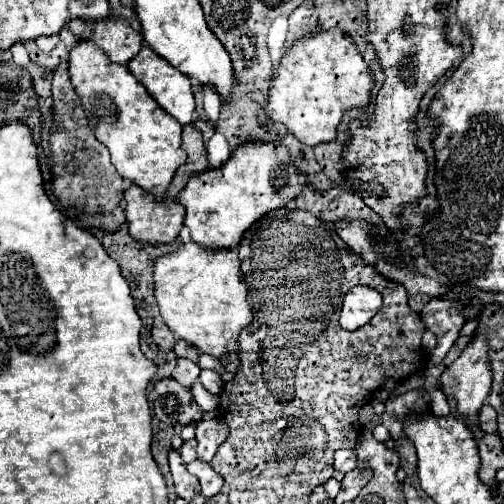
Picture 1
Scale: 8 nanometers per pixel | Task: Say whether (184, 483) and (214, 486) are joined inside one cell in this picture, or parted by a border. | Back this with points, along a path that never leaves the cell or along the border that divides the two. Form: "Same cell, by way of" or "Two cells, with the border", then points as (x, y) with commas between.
Two cells, with the border (186, 464), (187, 470), (199, 479), (201, 487), (200, 493)

